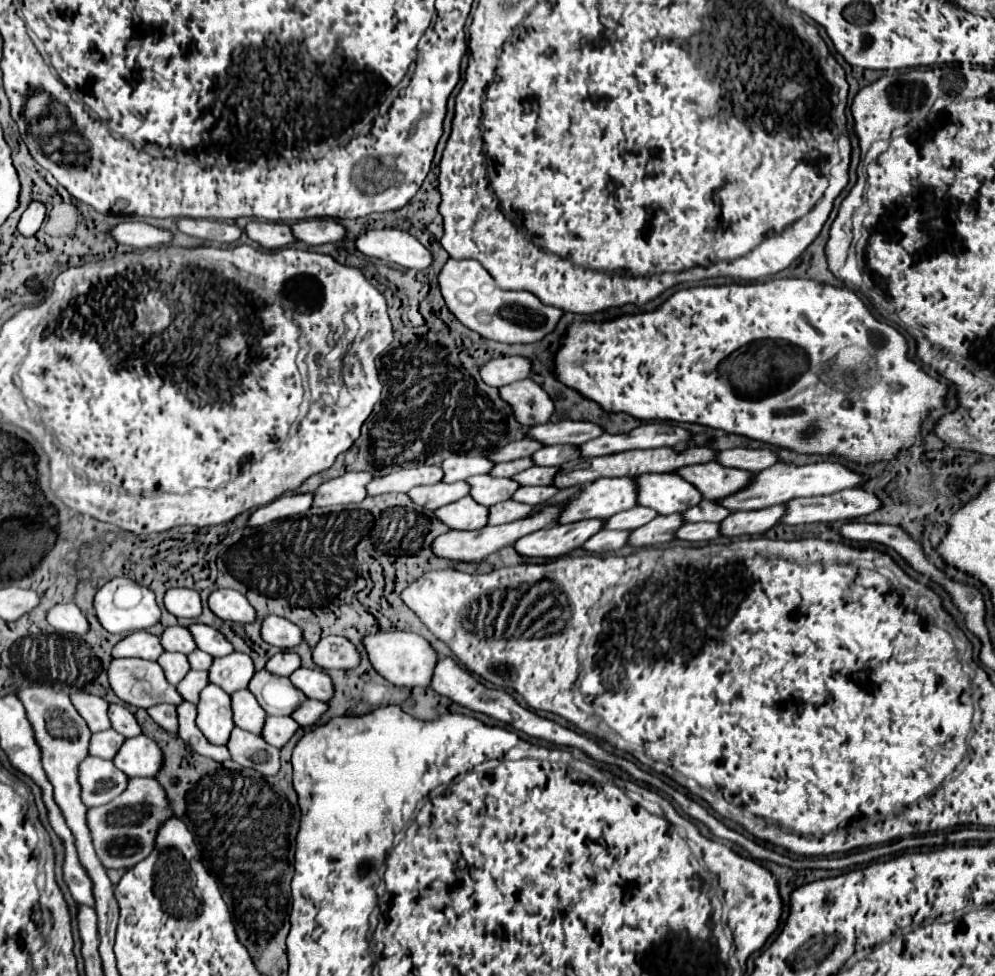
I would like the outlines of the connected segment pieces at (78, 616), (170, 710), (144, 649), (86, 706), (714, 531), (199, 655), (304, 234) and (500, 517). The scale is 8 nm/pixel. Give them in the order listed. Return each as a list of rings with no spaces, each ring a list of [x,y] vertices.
[[[61,603],[55,605],[47,613],[47,621],[55,627],[59,633],[73,633],[73,635],[83,635],[89,631],[89,621],[83,615],[83,611],[75,603]]]
[[[157,705],[157,707],[147,709],[147,713],[163,729],[167,729],[171,733],[177,733],[177,707],[175,705]]]
[[[135,631],[115,645],[113,657],[141,657],[141,659],[157,661],[163,651],[165,649],[161,645],[161,637],[151,635],[147,631]]]
[[[75,693],[75,695],[71,695],[71,701],[73,701],[75,709],[83,715],[83,719],[87,721],[87,725],[91,727],[93,733],[111,729],[109,703],[105,699],[89,695],[89,693]]]
[[[685,523],[677,531],[677,539],[685,541],[715,541],[721,537],[721,525],[719,523]]]
[[[195,649],[191,655],[189,655],[189,663],[191,663],[191,669],[209,669],[211,663],[213,663],[213,657]]]
[[[301,221],[293,225],[293,233],[307,245],[341,243],[347,237],[347,229],[337,221]]]
[[[507,499],[499,505],[491,507],[491,519],[489,525],[499,525],[499,523],[511,523],[515,519],[523,519],[533,511],[531,505],[527,503],[519,503],[515,499]]]

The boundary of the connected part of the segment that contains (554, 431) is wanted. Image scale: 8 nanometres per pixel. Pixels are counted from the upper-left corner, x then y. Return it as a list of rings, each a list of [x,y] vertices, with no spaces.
[[[559,421],[559,423],[543,423],[535,425],[527,431],[529,437],[543,441],[545,445],[557,445],[557,443],[571,443],[571,445],[583,445],[591,439],[601,437],[605,431],[601,425],[591,421]]]

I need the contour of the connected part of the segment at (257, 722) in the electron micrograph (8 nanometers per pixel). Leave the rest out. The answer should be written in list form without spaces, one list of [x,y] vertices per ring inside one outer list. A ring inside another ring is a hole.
[[[243,689],[239,693],[233,693],[231,699],[233,699],[233,721],[235,721],[235,725],[245,729],[245,731],[251,731],[255,735],[261,735],[267,713],[257,703],[255,695],[249,689]]]

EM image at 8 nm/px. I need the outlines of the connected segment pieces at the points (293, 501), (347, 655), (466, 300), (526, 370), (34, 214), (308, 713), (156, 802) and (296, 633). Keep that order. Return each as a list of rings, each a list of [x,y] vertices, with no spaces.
[[[313,493],[281,495],[275,501],[271,501],[269,505],[263,505],[257,511],[253,511],[249,517],[249,527],[259,527],[273,519],[283,519],[283,517],[303,513],[303,511],[311,509],[311,503],[313,503]]]
[[[329,635],[315,645],[313,661],[321,669],[355,669],[361,663],[361,655],[347,637]]]
[[[449,259],[439,273],[441,295],[451,313],[471,331],[499,343],[535,343],[549,335],[563,311],[543,305],[529,291],[505,291],[475,259]]]
[[[499,357],[489,361],[481,367],[481,377],[487,381],[487,385],[503,387],[521,379],[527,379],[531,375],[531,359],[527,357]]]
[[[31,201],[29,207],[25,209],[25,213],[21,215],[21,221],[19,221],[19,231],[29,237],[29,235],[35,235],[41,227],[45,219],[45,205],[41,201]]]
[[[307,699],[307,703],[303,703],[291,717],[301,725],[301,727],[311,727],[315,725],[323,713],[329,709],[327,703],[323,701],[315,701],[315,699]]]
[[[135,777],[129,781],[129,787],[115,797],[115,801],[89,809],[87,823],[91,823],[95,851],[99,853],[103,865],[107,869],[129,869],[151,855],[157,833],[169,817],[175,817],[175,813],[167,791],[159,785],[159,781]]]
[[[271,615],[263,621],[261,637],[269,645],[275,645],[279,649],[293,649],[301,643],[301,629],[295,623],[285,621],[283,617]]]

